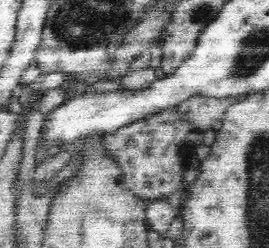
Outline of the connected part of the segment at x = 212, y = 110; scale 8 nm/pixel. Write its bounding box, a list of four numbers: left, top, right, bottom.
[175,95,242,132]

